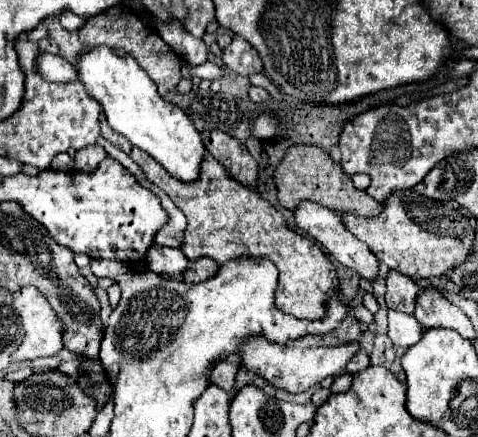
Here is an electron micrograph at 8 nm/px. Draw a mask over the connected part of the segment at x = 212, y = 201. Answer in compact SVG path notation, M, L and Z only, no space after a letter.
M129 142L121 146L145 172L145 176L159 186L175 206L187 216L185 242L181 252L189 260L199 260L203 256L215 260L217 264L225 264L235 258L257 258L257 260L273 260L279 270L279 284L275 290L275 306L285 314L291 314L301 320L321 320L325 318L325 302L337 294L339 278L333 262L325 256L323 248L307 236L291 230L283 216L257 192L247 186L241 186L221 164L213 158L203 162L201 178L197 182L185 184L167 174L163 166L159 166L151 156L143 150L133 148Z

